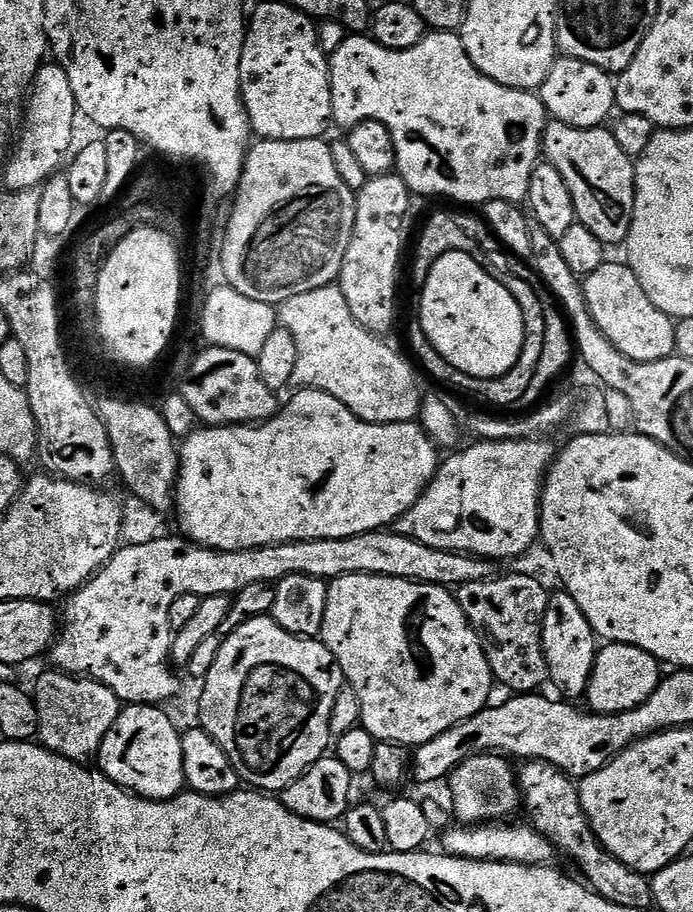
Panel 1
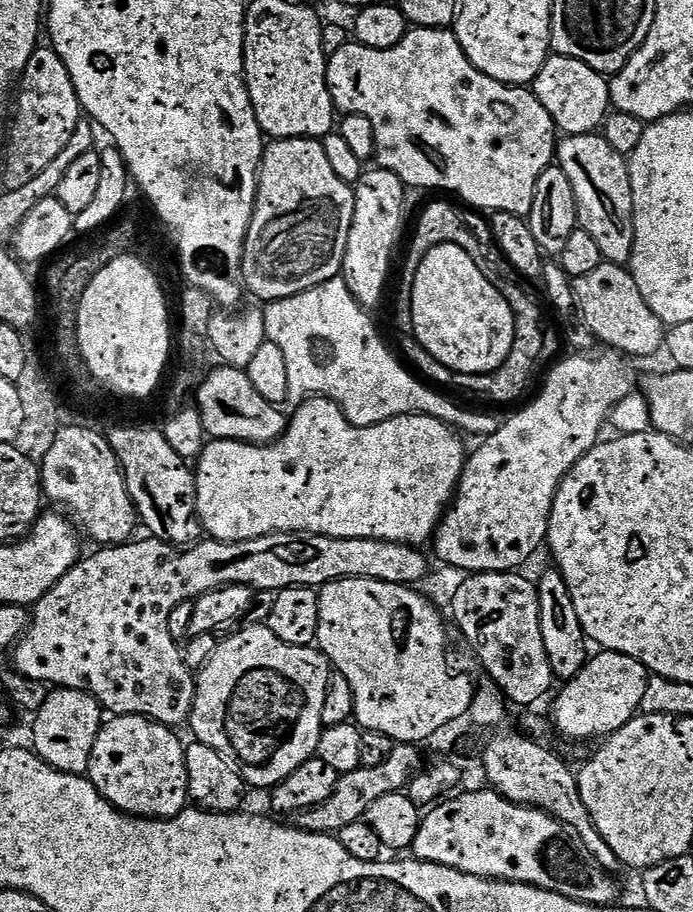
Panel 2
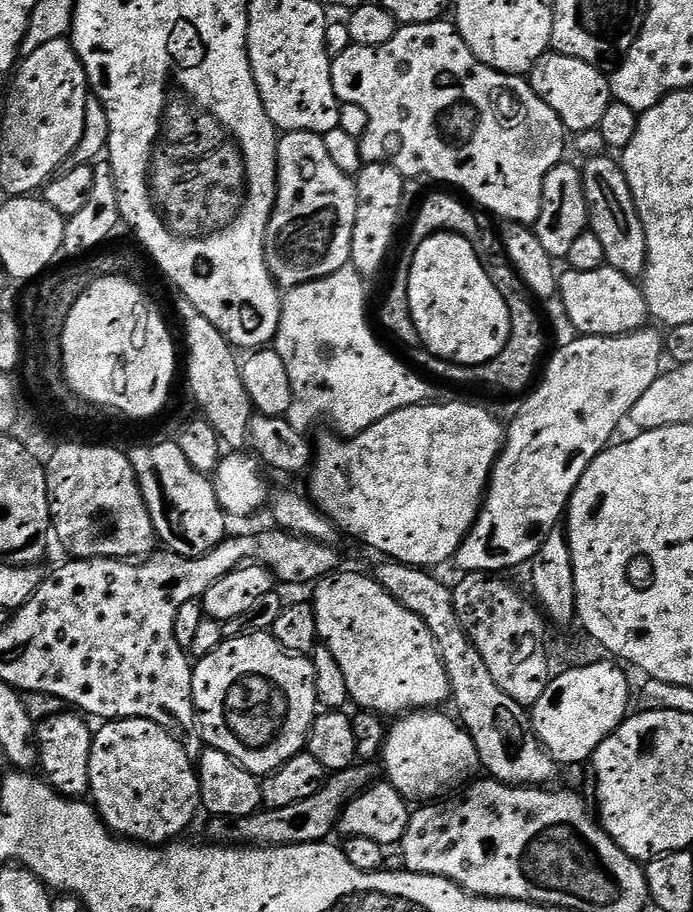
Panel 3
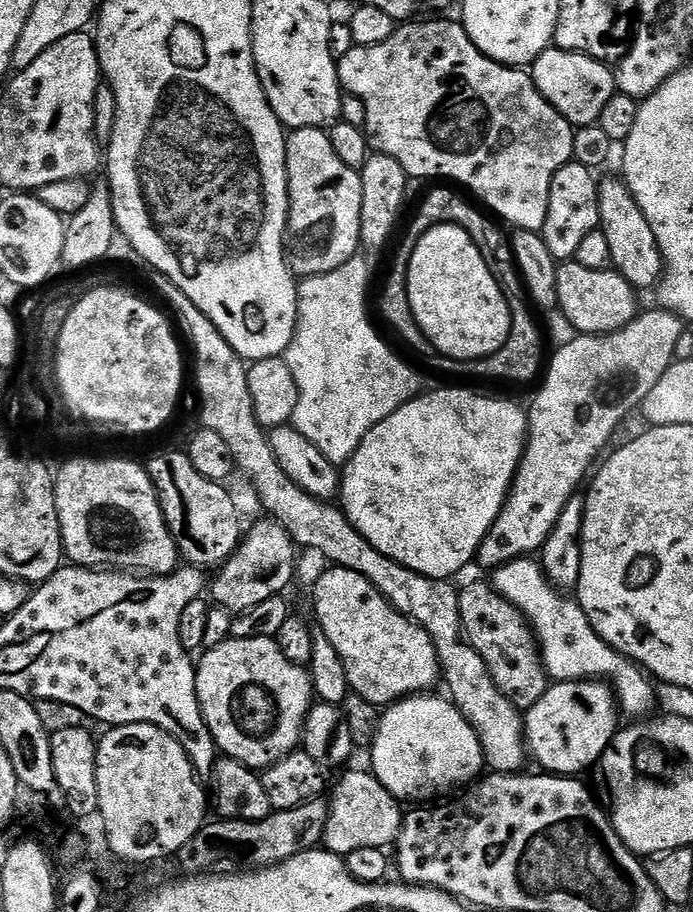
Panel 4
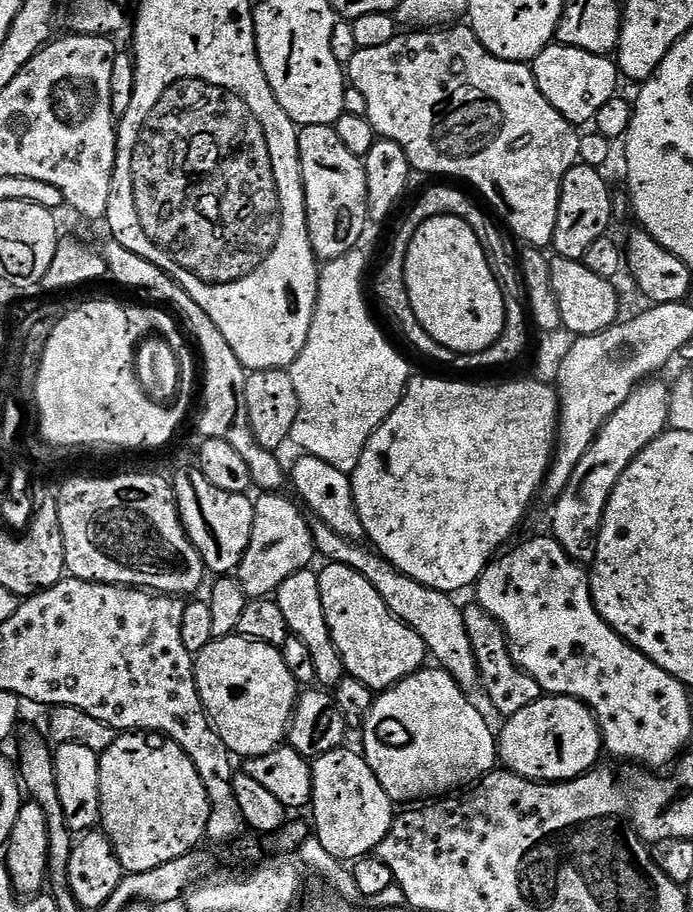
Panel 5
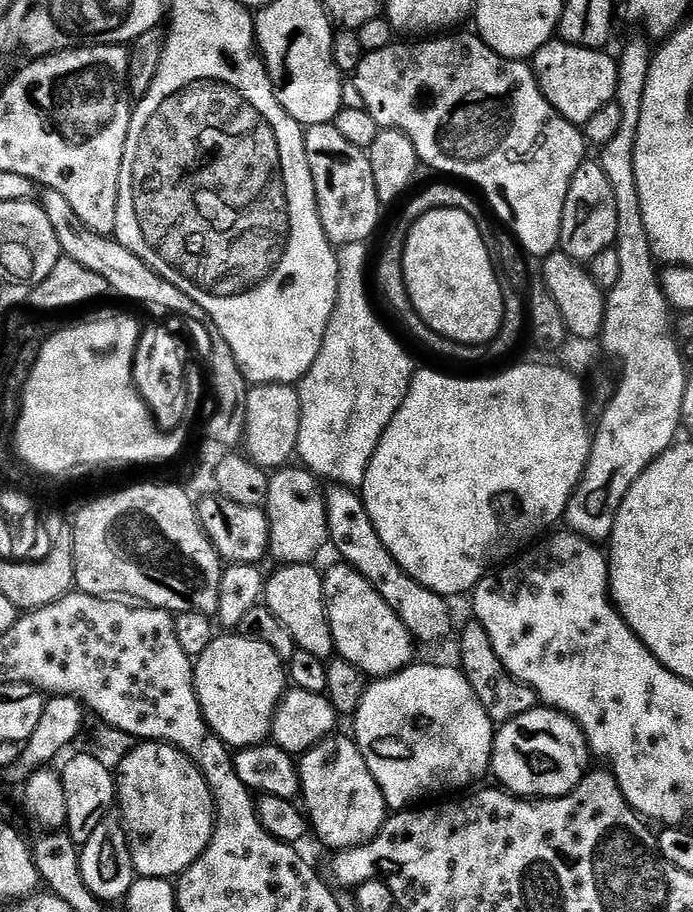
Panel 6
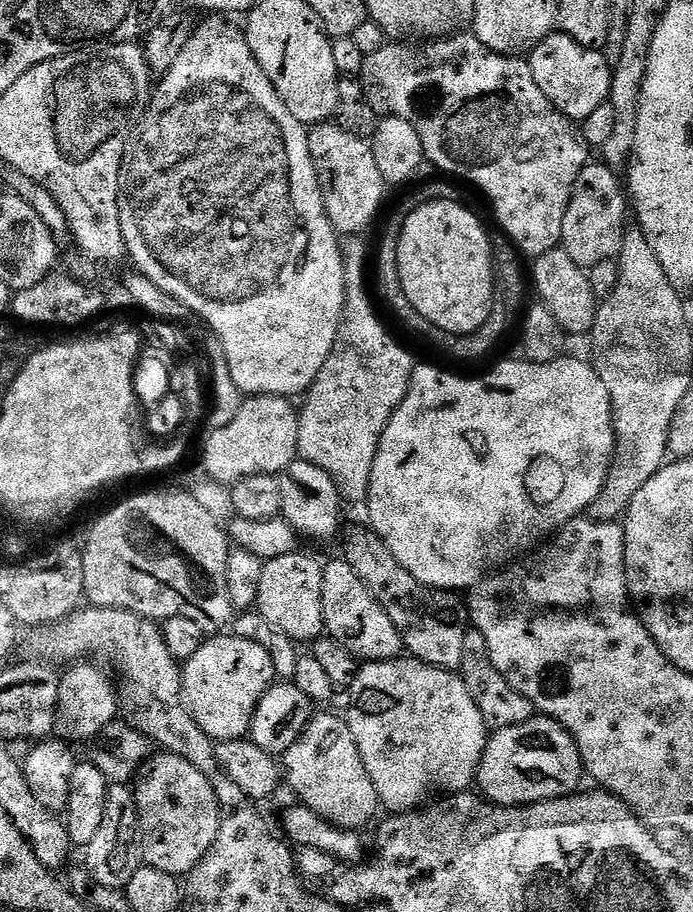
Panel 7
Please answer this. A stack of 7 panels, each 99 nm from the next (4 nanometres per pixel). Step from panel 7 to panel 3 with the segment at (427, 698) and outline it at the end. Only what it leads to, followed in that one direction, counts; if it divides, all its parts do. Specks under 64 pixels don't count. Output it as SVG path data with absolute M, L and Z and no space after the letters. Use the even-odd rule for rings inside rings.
M416 710L411 714L405 714L395 721L388 729L388 736L384 739L384 751L382 753L382 761L384 760L384 772L387 783L394 786L394 790L398 790L398 794L402 794L405 800L409 802L436 802L441 798L447 797L449 794L455 793L457 790L463 789L477 775L480 768L480 759L478 758L478 750L474 746L474 742L470 738L470 734L455 719L452 720L448 716L443 716L440 710Z

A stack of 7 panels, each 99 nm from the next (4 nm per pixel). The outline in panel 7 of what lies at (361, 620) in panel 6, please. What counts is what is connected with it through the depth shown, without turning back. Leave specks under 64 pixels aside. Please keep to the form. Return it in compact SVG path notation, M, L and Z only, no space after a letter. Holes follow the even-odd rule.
M336 558L323 565L324 581L322 582L322 610L327 635L337 640L350 654L360 662L377 660L395 660L401 655L400 635L390 622L386 610L366 590L366 586L350 570L350 566L342 558Z

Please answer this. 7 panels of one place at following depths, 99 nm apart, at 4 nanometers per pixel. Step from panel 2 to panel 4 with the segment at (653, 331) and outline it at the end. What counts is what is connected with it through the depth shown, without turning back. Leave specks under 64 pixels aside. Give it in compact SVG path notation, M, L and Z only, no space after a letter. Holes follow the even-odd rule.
M564 262L556 269L558 274L558 308L585 336L603 336L606 332L616 332L626 327L635 316L637 293L626 278L615 270L586 270L586 266L575 262Z

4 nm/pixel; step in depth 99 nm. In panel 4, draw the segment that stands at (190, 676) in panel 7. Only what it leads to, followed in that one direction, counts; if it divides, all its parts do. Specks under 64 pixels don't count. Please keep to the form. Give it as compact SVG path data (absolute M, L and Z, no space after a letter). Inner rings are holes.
M273 637L229 638L200 658L196 664L198 702L217 749L227 759L263 770L297 751L304 719L314 703L312 677L282 654Z

